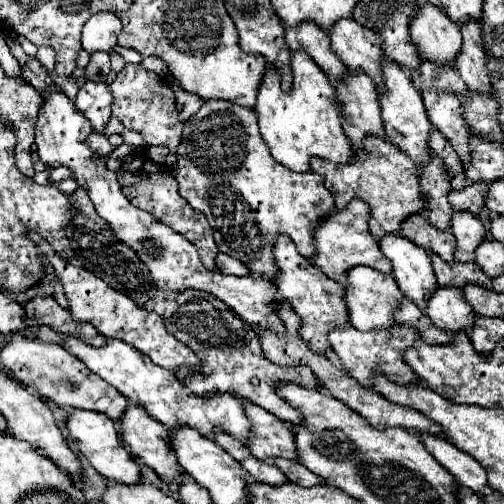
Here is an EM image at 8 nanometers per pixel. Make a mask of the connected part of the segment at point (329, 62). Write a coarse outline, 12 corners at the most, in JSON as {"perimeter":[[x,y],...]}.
{"perimeter":[[312,20],[284,28],[290,50],[306,50],[330,80],[346,68]]}

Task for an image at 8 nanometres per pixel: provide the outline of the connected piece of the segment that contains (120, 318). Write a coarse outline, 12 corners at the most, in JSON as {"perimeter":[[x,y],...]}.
{"perimeter":[[44,252],[76,320],[174,370],[198,356],[158,314],[84,268]]}

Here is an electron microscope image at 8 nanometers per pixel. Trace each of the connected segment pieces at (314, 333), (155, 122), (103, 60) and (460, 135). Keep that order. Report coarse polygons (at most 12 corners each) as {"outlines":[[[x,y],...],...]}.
{"outlines":[[[286,234],[272,248],[276,288],[302,318],[318,354],[332,324],[348,324],[342,286],[296,252]],[[140,64],[110,84],[112,116],[146,144],[176,154],[182,140],[172,88]],[[94,52],[86,66],[86,78],[106,82],[110,54]],[[422,92],[428,120],[462,160],[468,160],[468,124],[460,100]]]}

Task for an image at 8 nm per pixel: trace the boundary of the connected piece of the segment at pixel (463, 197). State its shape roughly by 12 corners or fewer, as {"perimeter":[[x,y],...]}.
{"perimeter":[[468,182],[462,190],[450,190],[454,208],[478,216],[484,206],[486,182]]}

